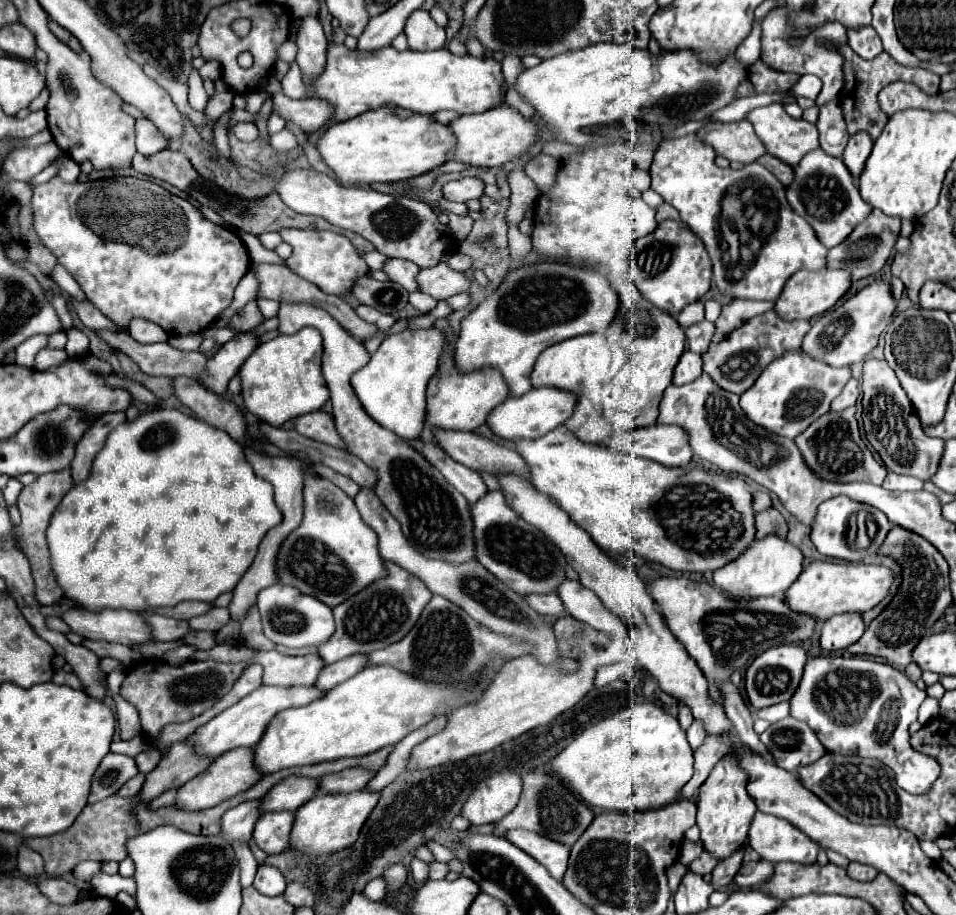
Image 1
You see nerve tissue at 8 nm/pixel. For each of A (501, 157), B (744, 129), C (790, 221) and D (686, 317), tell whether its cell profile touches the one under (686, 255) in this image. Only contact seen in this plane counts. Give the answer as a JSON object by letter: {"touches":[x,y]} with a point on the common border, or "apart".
{"A":"apart","B":"apart","C":{"touches":[704,248]},"D":{"touches":[688,304]}}

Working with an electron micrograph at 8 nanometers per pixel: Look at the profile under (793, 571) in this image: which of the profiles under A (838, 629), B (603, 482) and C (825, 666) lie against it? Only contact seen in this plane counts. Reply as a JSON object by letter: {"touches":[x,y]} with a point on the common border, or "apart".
{"A":"apart","B":{"touches":[734,559]},"C":"apart"}

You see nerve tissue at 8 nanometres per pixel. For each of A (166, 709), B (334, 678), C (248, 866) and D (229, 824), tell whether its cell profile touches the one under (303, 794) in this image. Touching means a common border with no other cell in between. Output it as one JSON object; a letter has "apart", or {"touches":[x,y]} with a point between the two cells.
{"A":"apart","B":"apart","C":"apart","D":{"touches":[257,808]}}

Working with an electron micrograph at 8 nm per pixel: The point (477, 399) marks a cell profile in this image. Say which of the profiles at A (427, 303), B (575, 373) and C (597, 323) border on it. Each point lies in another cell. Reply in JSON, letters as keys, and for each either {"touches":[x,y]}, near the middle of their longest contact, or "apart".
{"A":"apart","B":"apart","C":{"touches":[480,370]}}

